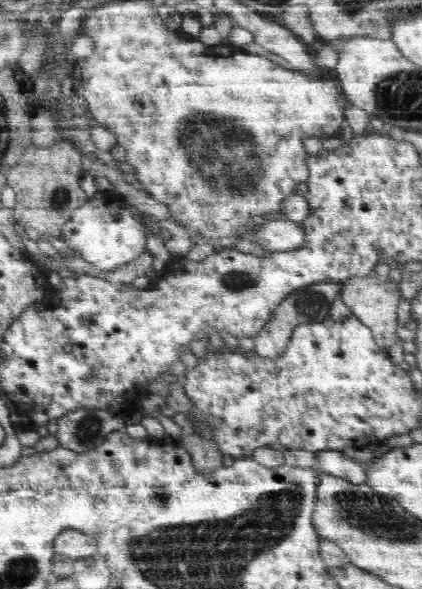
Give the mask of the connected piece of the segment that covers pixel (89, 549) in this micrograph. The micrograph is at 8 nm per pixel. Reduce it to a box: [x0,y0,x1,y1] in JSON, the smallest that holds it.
[53,529,98,559]

